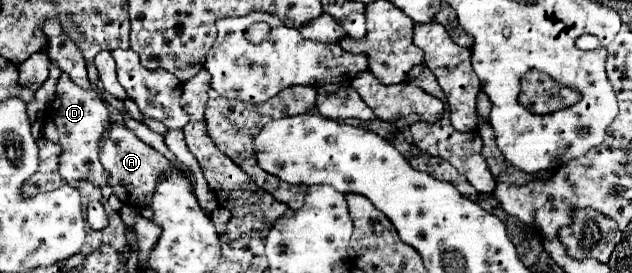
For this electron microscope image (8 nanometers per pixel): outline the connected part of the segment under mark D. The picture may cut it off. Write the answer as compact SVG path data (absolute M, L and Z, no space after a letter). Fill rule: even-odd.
M62 74L58 80L56 98L48 106L44 116L46 116L44 128L42 128L44 138L62 146L60 176L64 176L64 180L70 186L76 186L80 180L90 180L96 186L104 184L108 180L108 174L98 160L98 142L110 124L110 116L100 94L96 90L84 90L72 84L70 76Z

